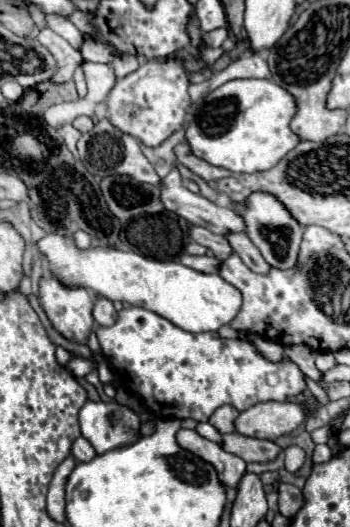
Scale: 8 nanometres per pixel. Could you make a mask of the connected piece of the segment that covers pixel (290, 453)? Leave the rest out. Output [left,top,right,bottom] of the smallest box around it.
[285,447,305,473]

